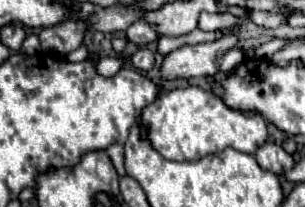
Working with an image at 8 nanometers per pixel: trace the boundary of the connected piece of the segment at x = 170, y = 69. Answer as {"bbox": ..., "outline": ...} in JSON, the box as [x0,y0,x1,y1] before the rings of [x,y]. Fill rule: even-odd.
{"bbox":[160,31,236,79],"outline":[[[226,31],[222,39],[212,43],[196,43],[196,45],[182,45],[172,53],[164,55],[160,67],[160,79],[190,79],[190,77],[204,77],[216,75],[220,71],[222,55],[236,45],[236,35]]]}

